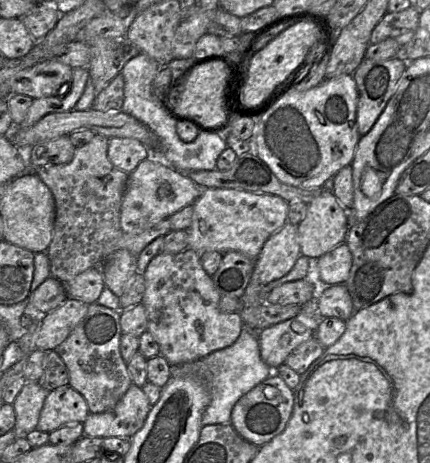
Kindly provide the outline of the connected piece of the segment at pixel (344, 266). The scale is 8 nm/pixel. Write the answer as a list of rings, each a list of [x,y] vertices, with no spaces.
[[[346,243],[336,246],[334,249],[319,257],[315,261],[323,285],[343,284],[348,279],[353,257]]]

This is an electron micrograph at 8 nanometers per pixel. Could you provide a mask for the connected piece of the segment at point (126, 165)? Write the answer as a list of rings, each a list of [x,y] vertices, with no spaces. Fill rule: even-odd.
[[[109,138],[108,158],[118,169],[132,173],[138,165],[150,157],[150,150],[134,138]]]

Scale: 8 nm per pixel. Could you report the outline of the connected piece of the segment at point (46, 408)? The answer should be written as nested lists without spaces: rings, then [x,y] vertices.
[[[70,385],[49,391],[40,412],[37,429],[50,433],[69,423],[83,423],[89,414],[84,397]]]

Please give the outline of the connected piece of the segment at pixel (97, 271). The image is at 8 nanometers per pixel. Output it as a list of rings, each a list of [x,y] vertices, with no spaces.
[[[90,268],[65,284],[68,298],[85,304],[96,303],[105,288],[104,274],[100,268]]]

